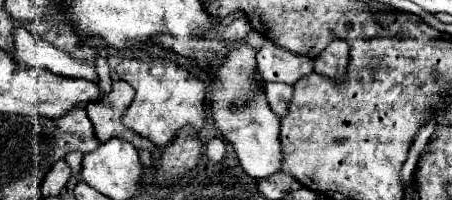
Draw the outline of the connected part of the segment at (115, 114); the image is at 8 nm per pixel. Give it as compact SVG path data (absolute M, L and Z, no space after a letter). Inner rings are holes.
M113 80L111 92L100 102L87 104L85 110L95 126L95 134L99 142L105 142L113 136L121 136L123 140L129 140L135 148L145 148L153 150L155 146L149 144L149 140L137 136L133 130L123 126L121 122L121 112L125 110L127 104L131 104L135 92L125 80Z

